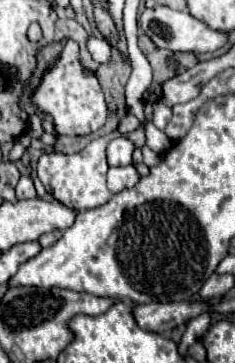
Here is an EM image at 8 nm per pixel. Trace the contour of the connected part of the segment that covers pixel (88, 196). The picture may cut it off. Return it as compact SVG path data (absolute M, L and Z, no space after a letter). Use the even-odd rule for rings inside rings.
M145 102L143 109L145 121L140 124L138 129L125 136L119 131L111 131L109 135L93 139L83 151L73 153L73 155L65 155L65 153L59 153L59 151L43 153L39 157L39 163L37 163L37 177L45 185L47 193L51 193L59 203L63 203L63 205L67 205L67 207L71 207L75 211L85 211L85 209L91 209L91 207L97 207L97 205L103 205L105 201L109 201L111 191L105 185L105 175L107 175L107 169L109 169L107 161L105 161L105 147L115 137L126 137L138 148L145 145L144 125L152 121L152 104Z

